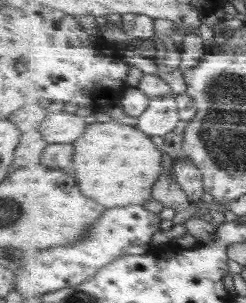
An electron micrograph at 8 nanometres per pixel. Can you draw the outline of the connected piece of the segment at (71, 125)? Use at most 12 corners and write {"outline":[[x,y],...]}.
{"outline":[[52,108],[39,132],[50,145],[75,143],[86,116]]}

